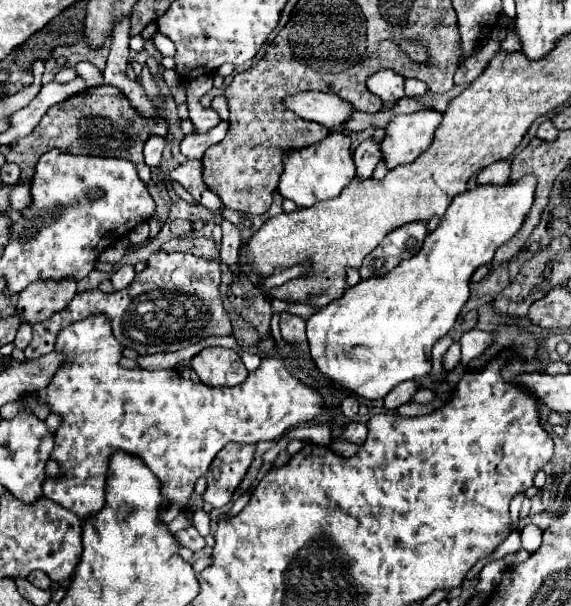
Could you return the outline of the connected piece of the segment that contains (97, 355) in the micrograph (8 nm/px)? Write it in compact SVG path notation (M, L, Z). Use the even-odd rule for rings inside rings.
M88 317L76 325L68 325L68 329L62 329L56 341L56 351L68 353L68 365L64 365L64 369L58 369L50 385L36 395L40 401L50 405L52 413L62 415L62 425L56 431L52 459L60 463L64 477L46 479L44 493L48 499L76 513L82 521L94 517L104 507L108 463L116 451L140 457L146 467L160 479L164 499L170 499L170 503L180 505L184 511L188 507L190 495L194 493L194 483L198 477L206 475L212 459L226 443L234 441L242 445L254 445L258 441L272 441L288 433L292 427L308 423L322 413L322 395L286 371L284 359L292 363L294 359L286 357L282 351L278 351L278 357L262 359L260 367L248 373L246 381L236 387L208 387L204 383L194 383L180 377L174 369L146 371L138 367L120 367L122 345L116 341L116 337L112 337L112 329L108 327L106 317Z

